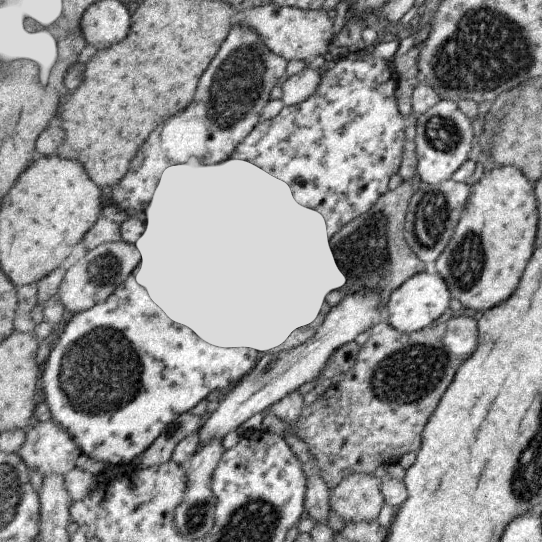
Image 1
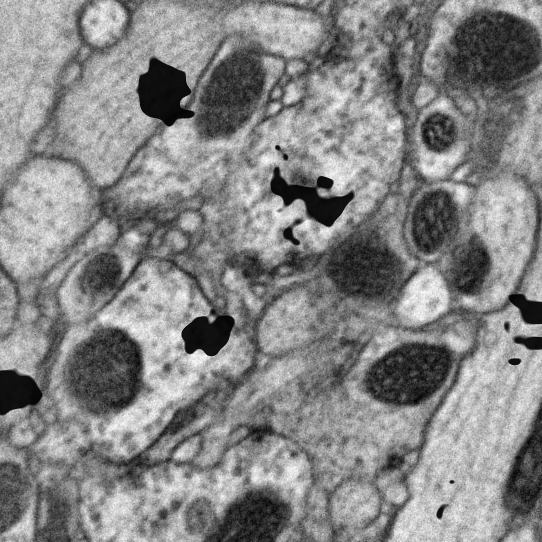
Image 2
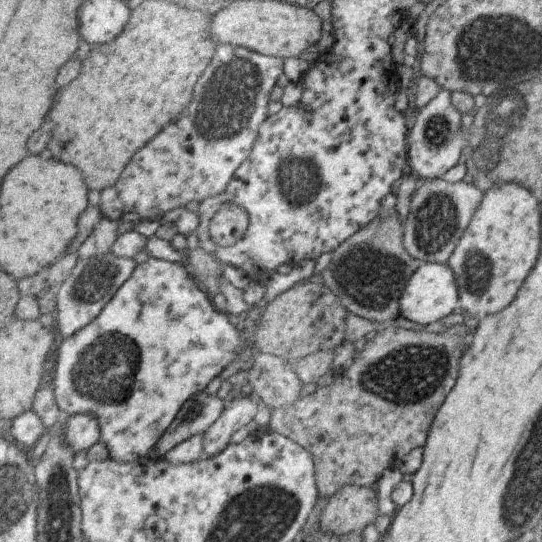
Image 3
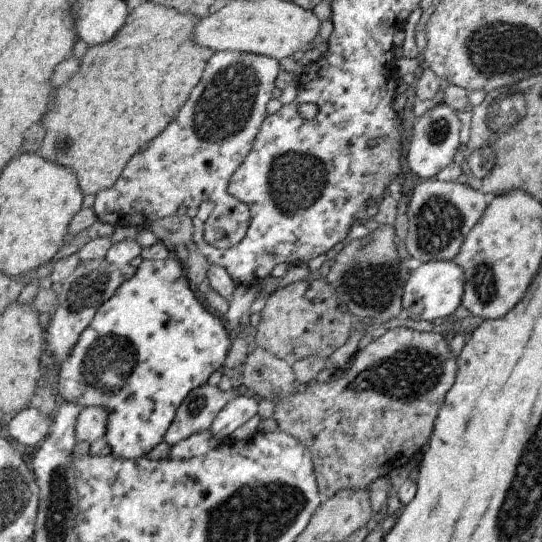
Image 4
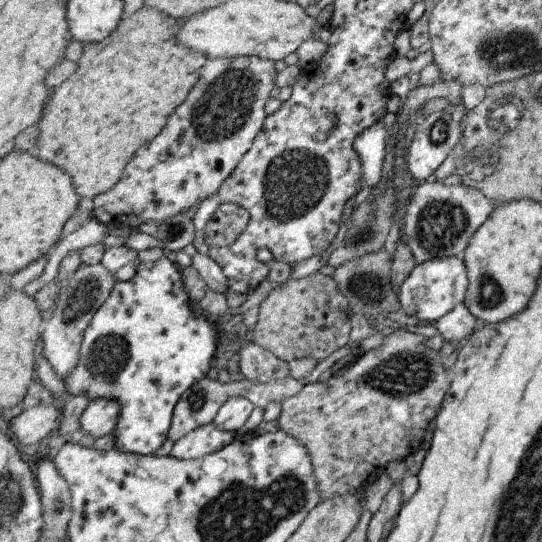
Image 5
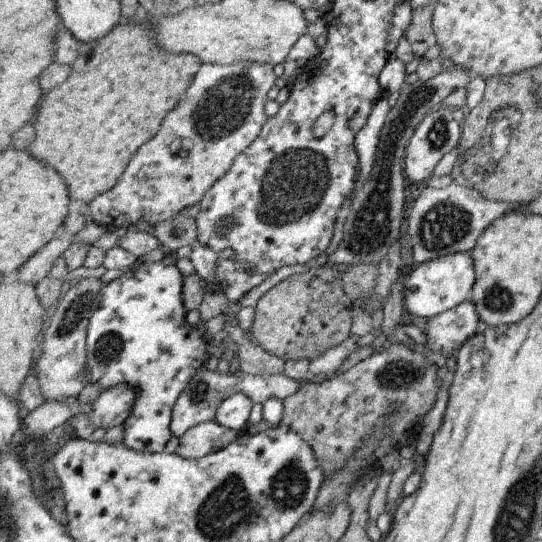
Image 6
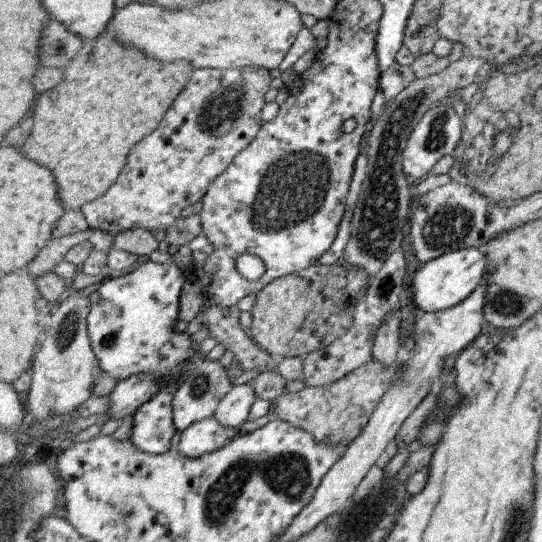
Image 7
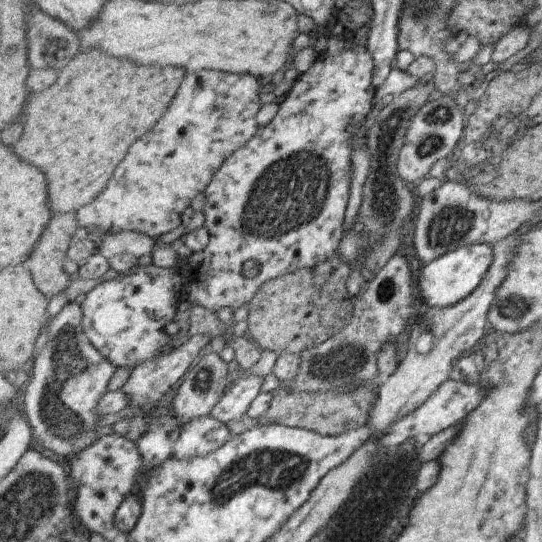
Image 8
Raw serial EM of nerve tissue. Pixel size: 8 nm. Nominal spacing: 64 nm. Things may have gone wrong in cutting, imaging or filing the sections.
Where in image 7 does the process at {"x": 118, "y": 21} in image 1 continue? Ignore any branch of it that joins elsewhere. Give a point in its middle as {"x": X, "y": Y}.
{"x": 86, "y": 8}

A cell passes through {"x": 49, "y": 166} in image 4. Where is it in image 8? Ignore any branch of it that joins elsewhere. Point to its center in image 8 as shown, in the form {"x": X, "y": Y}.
{"x": 6, "y": 200}

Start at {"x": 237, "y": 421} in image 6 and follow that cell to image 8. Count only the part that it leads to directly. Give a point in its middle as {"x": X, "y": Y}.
{"x": 237, "y": 402}

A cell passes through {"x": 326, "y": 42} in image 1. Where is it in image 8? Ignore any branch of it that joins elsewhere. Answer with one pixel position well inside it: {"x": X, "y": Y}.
{"x": 254, "y": 36}

